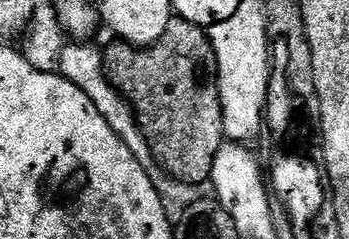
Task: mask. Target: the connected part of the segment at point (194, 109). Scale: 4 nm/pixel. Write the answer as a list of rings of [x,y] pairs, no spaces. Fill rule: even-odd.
[[[173,16],[166,31],[152,45],[137,47],[119,39],[104,49],[102,64],[104,76],[128,101],[136,117],[138,127],[150,147],[152,157],[160,170],[176,181],[197,187],[203,186],[212,176],[214,159],[226,143],[223,129],[222,103],[216,82],[214,47],[203,24]]]

